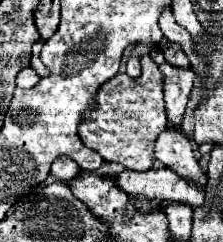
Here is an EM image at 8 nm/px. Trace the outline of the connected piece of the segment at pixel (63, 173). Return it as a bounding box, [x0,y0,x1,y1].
[50,158,80,182]

